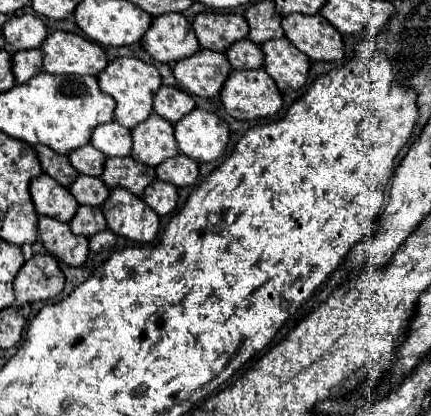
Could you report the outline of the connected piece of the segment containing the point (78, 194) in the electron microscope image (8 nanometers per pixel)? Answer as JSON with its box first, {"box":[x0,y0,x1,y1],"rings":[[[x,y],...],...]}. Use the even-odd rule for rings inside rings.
{"box":[69,176,109,206],"rings":[[[77,176],[75,182],[69,186],[69,192],[79,204],[87,206],[101,206],[109,196],[109,190],[103,184],[103,180],[93,176]]]}

